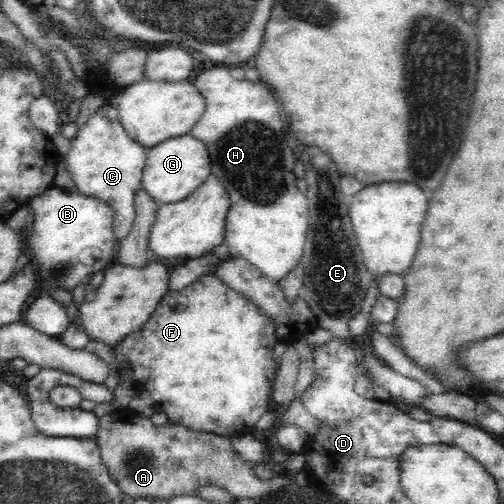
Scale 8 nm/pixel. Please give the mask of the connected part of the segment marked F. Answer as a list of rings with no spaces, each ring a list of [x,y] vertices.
[[[215,274],[202,275],[182,290],[168,291],[151,314],[151,318],[136,332],[128,334],[114,346],[116,360],[132,367],[134,392],[146,389],[155,408],[164,412],[170,422],[196,432],[232,436],[247,432],[268,410],[272,382],[279,366],[273,353],[277,343],[272,317]]]

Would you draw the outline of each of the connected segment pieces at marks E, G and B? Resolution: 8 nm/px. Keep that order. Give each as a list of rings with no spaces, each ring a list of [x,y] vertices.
[[[305,146],[299,161],[306,173],[304,180],[308,190],[305,197],[309,210],[309,227],[302,258],[305,280],[299,296],[314,314],[318,327],[329,330],[333,338],[346,340],[352,336],[348,322],[360,312],[364,298],[368,298],[371,274],[351,225],[351,201],[341,191],[341,175],[336,163],[316,146]]]
[[[191,132],[159,142],[152,148],[146,147],[146,154],[148,158],[143,168],[142,185],[144,190],[160,204],[180,202],[211,176],[212,161],[208,147]]]
[[[49,187],[31,198],[27,205],[31,217],[28,228],[21,234],[29,262],[38,274],[37,295],[46,295],[49,288],[58,287],[71,292],[76,285],[89,284],[95,272],[115,263],[118,244],[113,233],[112,207],[108,203],[80,192]]]

